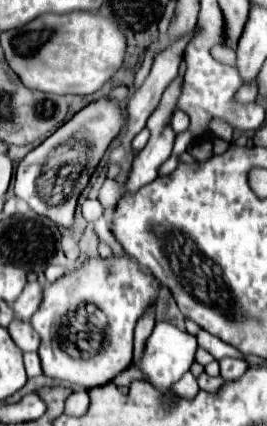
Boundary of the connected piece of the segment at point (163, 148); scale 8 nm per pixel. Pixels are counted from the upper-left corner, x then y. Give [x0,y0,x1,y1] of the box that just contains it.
[127,78,181,192]

